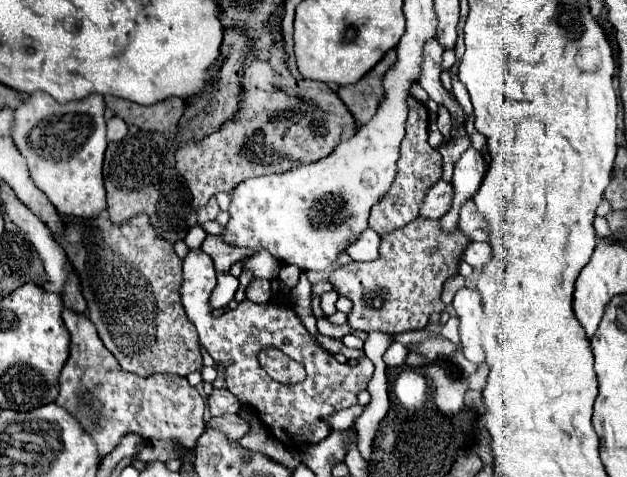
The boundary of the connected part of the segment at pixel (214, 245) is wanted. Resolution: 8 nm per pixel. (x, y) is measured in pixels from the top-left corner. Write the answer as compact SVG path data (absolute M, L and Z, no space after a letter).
M207 234L201 250L213 258L213 264L215 264L215 272L217 272L217 274L223 274L223 272L227 274L229 268L231 268L235 262L239 262L239 260L243 260L243 258L247 258L247 256L253 256L251 248L231 246L231 244L227 244L221 236L211 236L211 234Z

